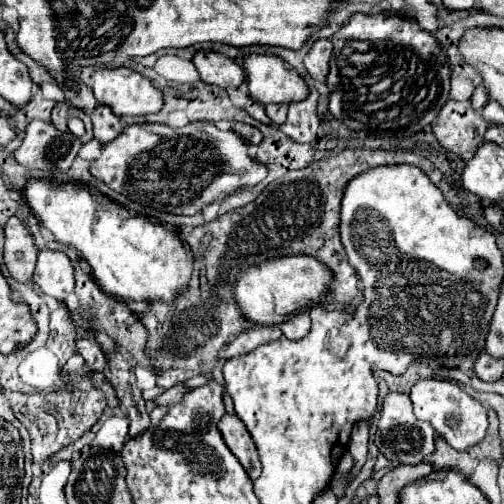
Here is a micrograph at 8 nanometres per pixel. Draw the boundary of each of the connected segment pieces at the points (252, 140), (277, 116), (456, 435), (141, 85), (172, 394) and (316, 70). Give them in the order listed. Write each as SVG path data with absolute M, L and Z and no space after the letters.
M231 122L231 128L233 132L237 132L245 142L257 146L261 142L261 132L249 124L243 124L243 122Z
M265 104L265 114L269 116L271 124L283 124L287 120L287 104Z
M421 378L411 386L411 402L415 416L419 420L425 420L433 424L433 428L455 448L455 450L467 450L475 444L479 444L487 430L487 410L471 398L463 388L449 380L439 378Z
M103 68L95 70L93 76L93 92L101 104L109 104L115 116L145 116L157 114L163 108L163 94L153 86L153 82L133 68Z
M177 384L177 386L165 390L163 394L159 394L153 402L155 402L155 406L171 406L171 404L177 404L181 400L181 396L185 396L185 394L187 394L187 390L183 388L183 384Z
M317 40L309 54L305 56L305 68L311 74L311 78L325 82L329 74L329 58L333 52L333 44L329 40Z

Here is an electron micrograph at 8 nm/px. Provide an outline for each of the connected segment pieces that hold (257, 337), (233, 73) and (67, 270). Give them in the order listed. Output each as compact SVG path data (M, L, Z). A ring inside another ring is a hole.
M253 326L241 334L237 334L229 344L225 344L223 352L219 352L219 360L221 358L233 358L237 354L247 354L253 348L257 348L259 344L269 344L277 338L281 338L281 330L279 326Z
M197 52L193 64L201 80L219 88L239 88L245 82L245 70L235 60L219 52Z
M39 252L33 270L33 282L41 288L43 294L53 296L61 302L67 300L75 288L71 260L63 252Z

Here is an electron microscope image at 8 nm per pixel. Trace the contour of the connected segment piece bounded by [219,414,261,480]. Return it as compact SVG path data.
M225 414L219 420L219 432L227 444L227 448L235 454L235 458L241 462L245 472L251 480L257 480L261 474L261 460L255 448L255 442L247 428L243 426L241 418L237 414Z

